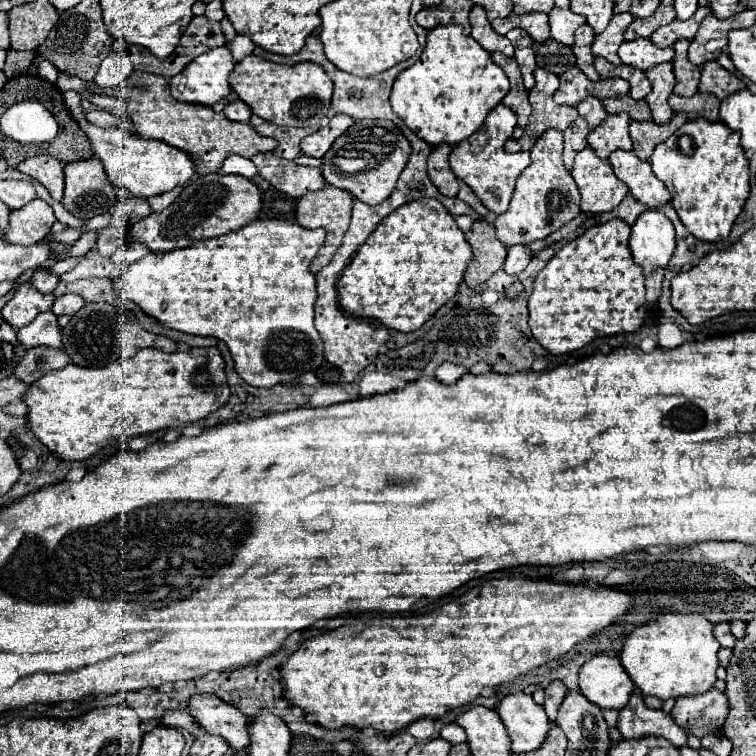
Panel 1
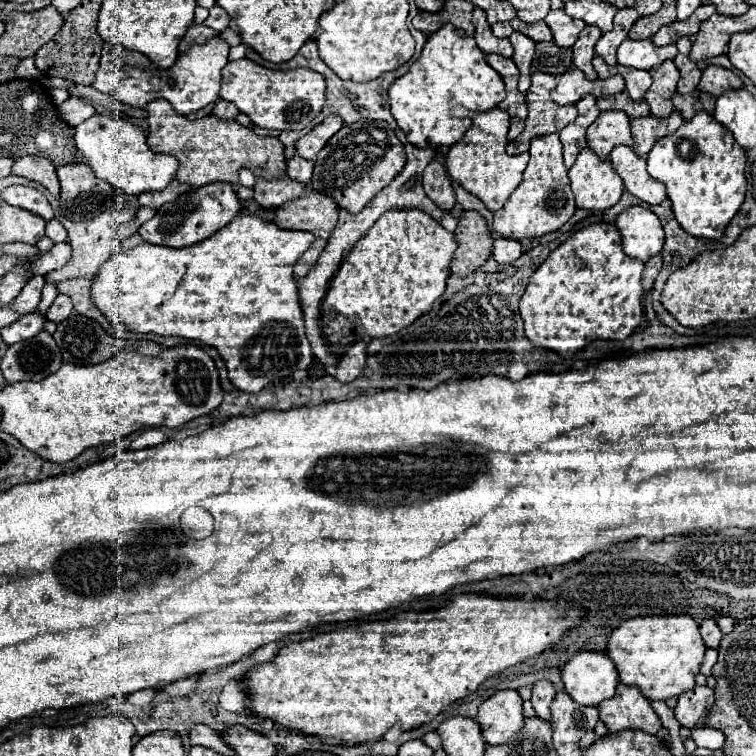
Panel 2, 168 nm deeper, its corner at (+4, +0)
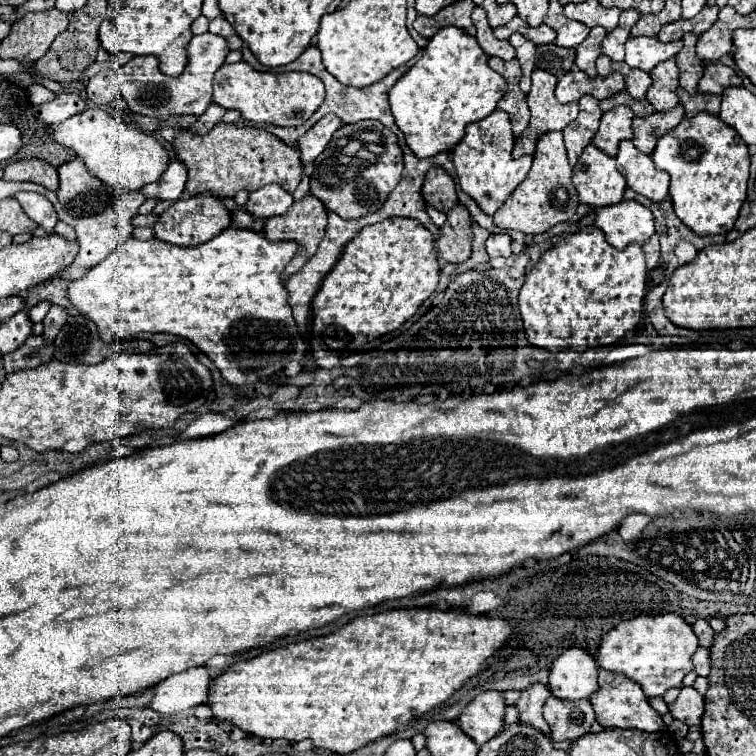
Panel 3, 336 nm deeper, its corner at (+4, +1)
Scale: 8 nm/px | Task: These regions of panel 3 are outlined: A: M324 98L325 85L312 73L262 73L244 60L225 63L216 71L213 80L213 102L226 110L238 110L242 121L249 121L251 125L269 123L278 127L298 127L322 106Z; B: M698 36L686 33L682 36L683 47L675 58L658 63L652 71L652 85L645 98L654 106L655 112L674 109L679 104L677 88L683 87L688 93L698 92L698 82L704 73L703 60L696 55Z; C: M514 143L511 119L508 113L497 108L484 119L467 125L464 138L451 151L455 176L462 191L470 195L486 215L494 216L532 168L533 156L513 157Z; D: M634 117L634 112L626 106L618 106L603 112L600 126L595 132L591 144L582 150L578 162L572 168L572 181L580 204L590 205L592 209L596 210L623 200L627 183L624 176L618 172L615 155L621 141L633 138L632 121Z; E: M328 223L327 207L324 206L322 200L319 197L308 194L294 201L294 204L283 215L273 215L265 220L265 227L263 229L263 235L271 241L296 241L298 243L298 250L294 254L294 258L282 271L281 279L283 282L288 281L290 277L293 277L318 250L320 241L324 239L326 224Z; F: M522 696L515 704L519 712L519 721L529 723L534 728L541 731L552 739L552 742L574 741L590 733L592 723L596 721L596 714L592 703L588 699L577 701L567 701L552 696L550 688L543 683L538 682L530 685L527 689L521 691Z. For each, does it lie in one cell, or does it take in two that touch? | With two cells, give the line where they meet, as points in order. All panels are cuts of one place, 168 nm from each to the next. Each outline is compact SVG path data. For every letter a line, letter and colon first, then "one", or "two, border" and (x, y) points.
A: one
B: two, border (675, 58), (678, 72), (679, 85)
C: one
D: two, border (591, 144), (603, 152), (614, 157)
E: one
F: two, border (551, 695), (545, 701), (542, 708), (542, 716), (548, 726), (549, 735)

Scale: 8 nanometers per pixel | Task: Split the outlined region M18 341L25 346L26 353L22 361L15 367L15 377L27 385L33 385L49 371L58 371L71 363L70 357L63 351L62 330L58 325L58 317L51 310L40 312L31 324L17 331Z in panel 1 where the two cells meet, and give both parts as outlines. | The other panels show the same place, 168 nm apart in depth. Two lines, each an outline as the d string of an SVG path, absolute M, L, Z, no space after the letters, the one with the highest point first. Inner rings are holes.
M51 310L40 312L31 324L17 331L18 341L25 348L46 346L63 350L62 330L58 325L58 317Z
M46 346L26 349L22 361L15 367L15 377L27 385L33 385L49 371L58 371L71 363L63 350Z

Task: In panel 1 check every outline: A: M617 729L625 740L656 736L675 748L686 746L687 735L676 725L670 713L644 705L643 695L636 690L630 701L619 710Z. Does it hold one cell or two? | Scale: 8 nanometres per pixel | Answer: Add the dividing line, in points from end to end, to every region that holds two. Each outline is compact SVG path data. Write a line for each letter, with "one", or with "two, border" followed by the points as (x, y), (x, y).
A: one

